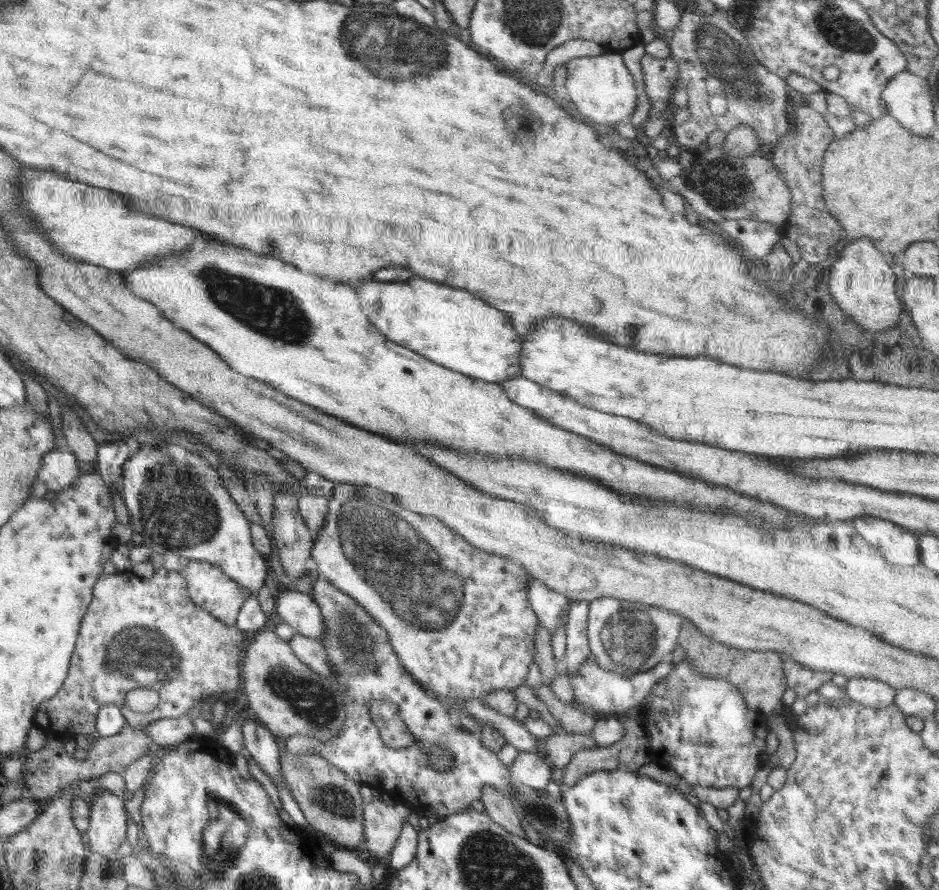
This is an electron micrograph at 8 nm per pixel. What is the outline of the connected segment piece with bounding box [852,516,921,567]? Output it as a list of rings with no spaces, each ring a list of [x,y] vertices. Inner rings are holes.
[[[873,516],[852,520],[855,531],[872,546],[878,546],[885,561],[900,566],[921,563],[919,540],[916,534],[897,523]]]

